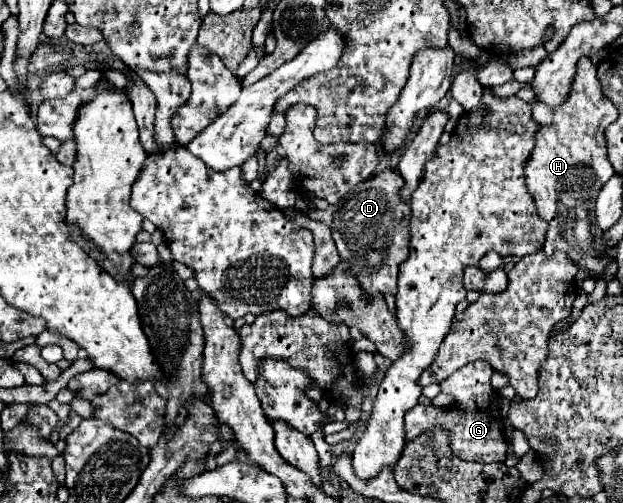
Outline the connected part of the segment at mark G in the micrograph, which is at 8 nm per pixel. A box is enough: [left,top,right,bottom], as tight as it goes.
[406,361,506,461]

